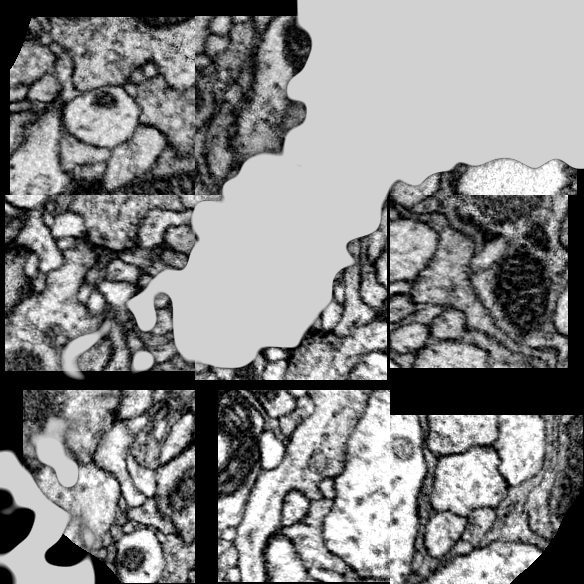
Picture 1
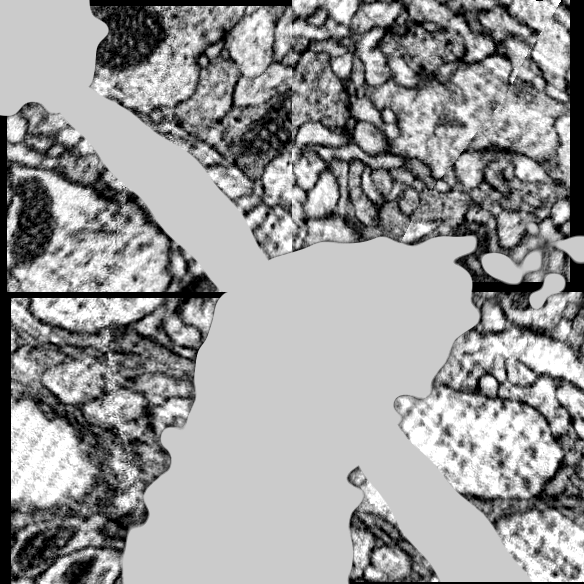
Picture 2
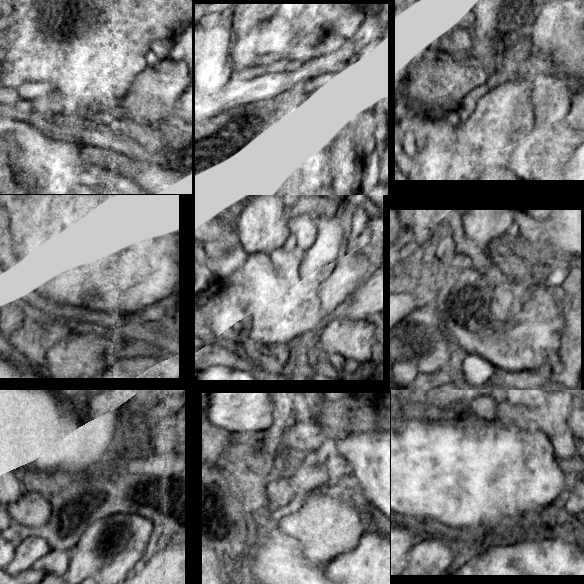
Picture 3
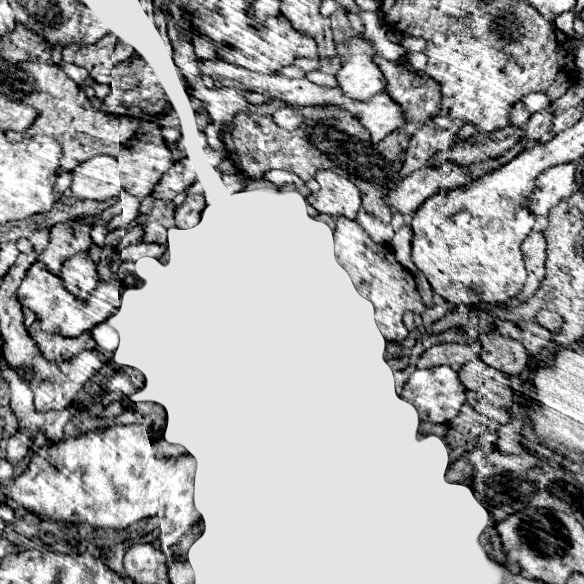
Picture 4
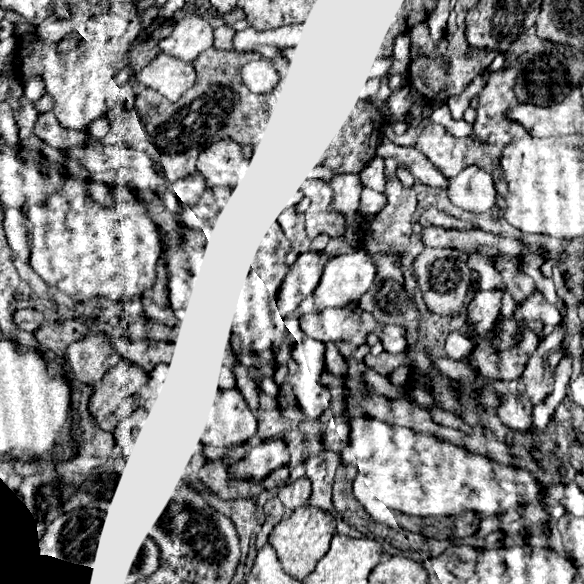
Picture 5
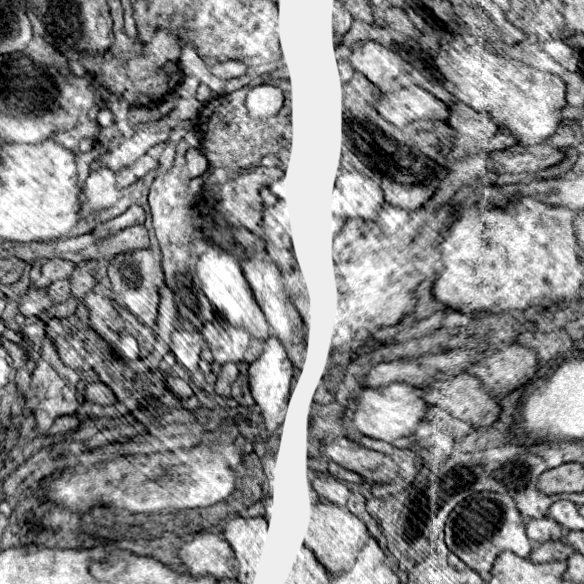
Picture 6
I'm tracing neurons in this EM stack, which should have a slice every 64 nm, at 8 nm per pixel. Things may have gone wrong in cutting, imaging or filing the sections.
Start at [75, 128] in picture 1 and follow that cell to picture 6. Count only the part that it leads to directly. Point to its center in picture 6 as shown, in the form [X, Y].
[385, 69]

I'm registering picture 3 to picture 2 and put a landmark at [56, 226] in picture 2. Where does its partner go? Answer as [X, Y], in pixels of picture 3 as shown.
[50, 177]

